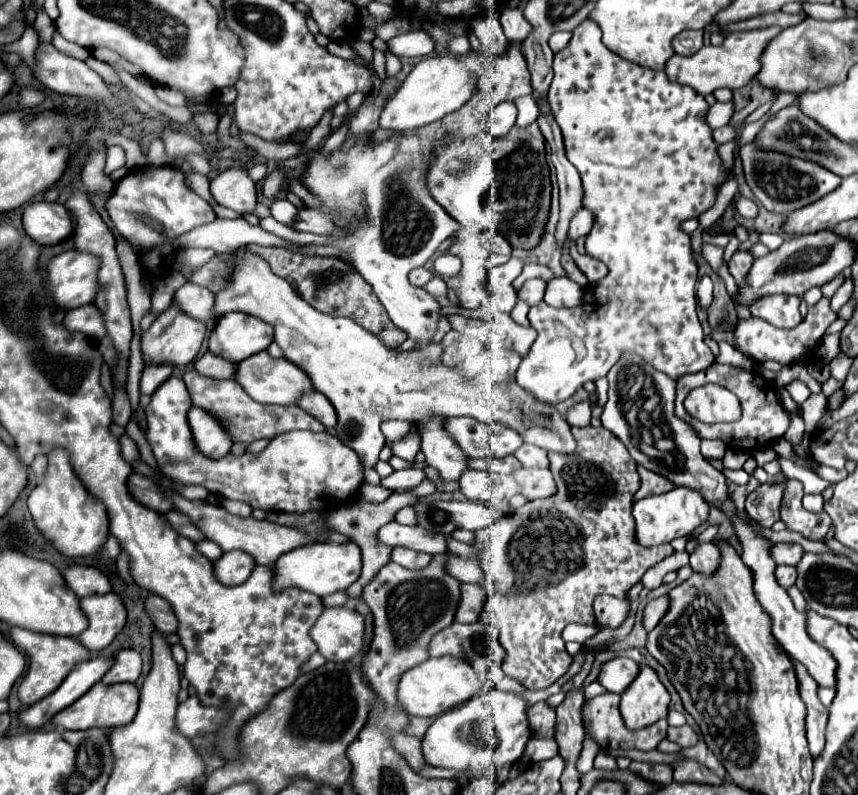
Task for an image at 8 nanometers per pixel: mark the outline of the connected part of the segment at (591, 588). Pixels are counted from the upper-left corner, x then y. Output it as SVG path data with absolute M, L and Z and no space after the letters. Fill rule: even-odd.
M573 426L571 432L577 440L577 450L569 456L549 452L549 468L519 468L513 472L515 480L507 474L495 474L491 470L465 470L465 474L459 478L461 494L473 502L493 504L511 500L515 494L519 494L519 486L521 494L531 500L525 506L511 510L507 516L499 516L497 522L489 524L487 528L475 532L473 542L473 546L479 548L479 558L487 576L485 588L489 590L489 602L481 612L481 620L499 630L499 642L505 650L503 672L511 678L517 678L527 690L545 690L569 670L573 656L567 652L561 632L571 622L595 622L593 600L597 594L625 598L627 590L641 582L641 576L651 566L673 554L671 544L651 548L637 546L631 506L633 496L641 486L641 478L637 474L637 464L629 456L627 448L607 428ZM503 582L505 592L495 592L495 588Z

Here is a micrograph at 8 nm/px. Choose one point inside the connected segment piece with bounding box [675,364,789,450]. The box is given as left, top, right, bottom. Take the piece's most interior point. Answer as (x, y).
(763, 419)

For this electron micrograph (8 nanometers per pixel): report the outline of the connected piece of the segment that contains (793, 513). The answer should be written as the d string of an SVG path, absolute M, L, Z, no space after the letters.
M789 480L781 504L781 520L785 522L787 530L799 532L811 540L821 540L829 532L831 518L827 512L819 512L819 514L807 512L801 506L801 498L803 498L801 484L797 480Z

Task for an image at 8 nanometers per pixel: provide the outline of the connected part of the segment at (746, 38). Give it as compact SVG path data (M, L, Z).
M769 26L761 30L749 30L749 32L733 32L725 36L725 42L721 46L703 46L693 56L673 56L667 62L665 74L671 82L687 84L699 94L707 96L717 88L741 88L749 80L757 76L761 70L761 54L765 52L767 44L781 32L779 26Z

